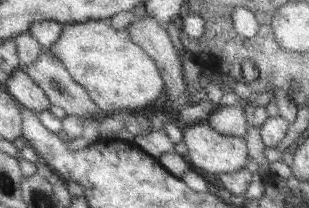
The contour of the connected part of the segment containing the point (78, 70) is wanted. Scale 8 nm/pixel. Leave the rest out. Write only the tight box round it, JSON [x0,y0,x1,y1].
[49,20,166,113]

